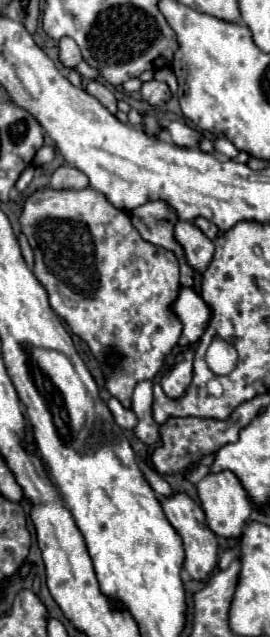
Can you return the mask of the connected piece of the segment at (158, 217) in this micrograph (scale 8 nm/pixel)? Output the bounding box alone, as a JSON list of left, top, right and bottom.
[130,201,194,287]

